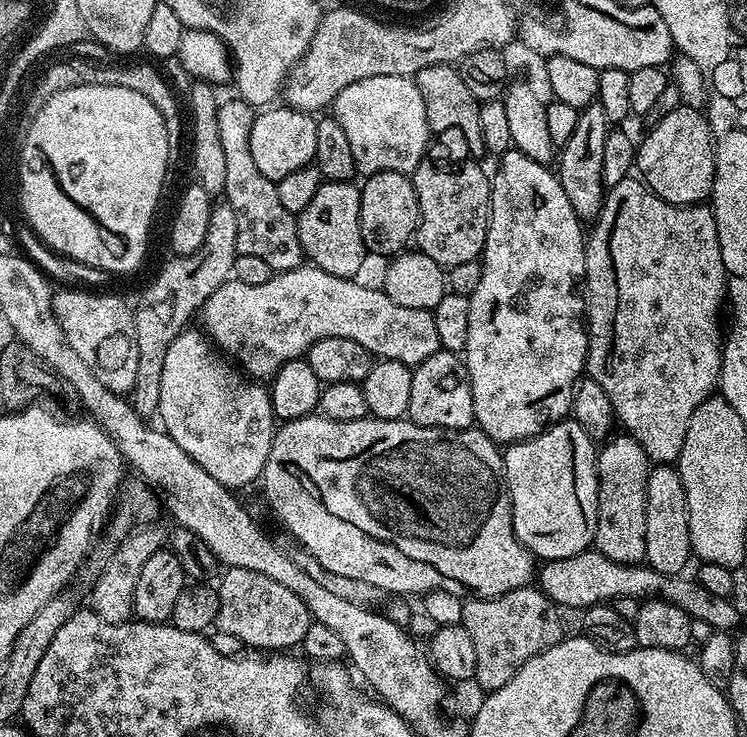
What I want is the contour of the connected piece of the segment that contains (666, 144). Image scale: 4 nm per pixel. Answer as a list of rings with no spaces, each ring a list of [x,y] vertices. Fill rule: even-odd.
[[[681,106],[670,110],[670,114],[655,121],[651,127],[645,134],[644,141],[639,141],[636,150],[636,168],[644,183],[654,195],[671,204],[698,204],[707,201],[712,195],[716,173],[716,144],[712,140],[712,127],[708,124],[707,115],[701,110]]]

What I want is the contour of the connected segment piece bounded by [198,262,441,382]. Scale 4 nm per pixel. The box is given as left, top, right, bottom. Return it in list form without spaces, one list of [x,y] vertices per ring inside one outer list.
[[[308,262],[294,270],[273,274],[270,282],[262,282],[262,286],[249,286],[247,282],[229,278],[210,294],[198,312],[198,320],[204,323],[202,328],[208,340],[257,382],[271,381],[286,362],[301,359],[308,347],[322,338],[350,338],[350,342],[358,342],[358,346],[371,352],[373,357],[397,360],[409,366],[421,364],[441,351],[431,312],[398,306],[398,302],[393,302],[379,287],[367,288],[360,282],[356,278],[347,280],[326,274],[326,270],[314,268]]]

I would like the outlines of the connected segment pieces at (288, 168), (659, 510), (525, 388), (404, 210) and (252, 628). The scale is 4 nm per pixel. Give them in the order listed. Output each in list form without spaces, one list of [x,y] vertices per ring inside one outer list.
[[[268,106],[257,111],[254,127],[250,130],[250,154],[258,170],[266,178],[277,181],[294,174],[294,170],[309,167],[315,161],[318,150],[317,117],[311,112],[300,112],[287,106]]]
[[[656,464],[646,482],[646,554],[648,567],[667,576],[679,576],[685,571],[688,559],[693,559],[688,521],[688,499],[679,471],[672,464]]]
[[[509,150],[499,157],[500,165],[496,168],[496,173],[491,173],[492,181],[492,207],[488,209],[488,233],[486,234],[486,242],[484,243],[484,251],[482,253],[482,282],[478,282],[478,290],[474,290],[474,294],[468,297],[470,302],[470,330],[466,330],[466,346],[462,353],[462,359],[466,370],[468,371],[468,381],[470,382],[470,394],[474,398],[474,424],[480,431],[496,441],[497,445],[507,446],[509,444],[517,444],[519,440],[525,440],[531,436],[536,436],[548,427],[549,424],[556,424],[559,420],[565,419],[572,411],[572,395],[576,393],[576,386],[580,383],[586,372],[586,361],[588,359],[588,333],[586,331],[586,300],[582,295],[582,285],[584,284],[584,245],[586,243],[586,228],[583,228],[581,217],[576,215],[574,206],[570,206],[570,198],[566,198],[566,190],[562,190],[562,182],[559,175],[549,165],[534,162],[534,158],[526,158],[526,154]]]
[[[376,172],[367,177],[360,188],[360,229],[362,242],[369,253],[391,258],[407,249],[413,243],[416,226],[420,223],[420,207],[411,175],[403,172]]]
[[[230,568],[223,573],[225,576],[219,577],[220,586],[218,585],[218,593],[220,596],[220,601],[218,602],[218,612],[215,619],[215,627],[221,632],[226,634],[234,634],[234,638],[240,640],[241,645],[250,647],[252,650],[260,650],[256,648],[268,648],[264,650],[292,650],[292,647],[296,648],[300,646],[303,642],[303,636],[306,634],[307,628],[313,624],[313,619],[311,613],[308,612],[308,607],[302,602],[302,598],[298,598],[298,594],[294,594],[294,590],[288,590],[286,586],[282,586],[279,582],[274,582],[274,578],[266,578],[266,574],[258,574],[254,570],[242,570],[241,568]]]

